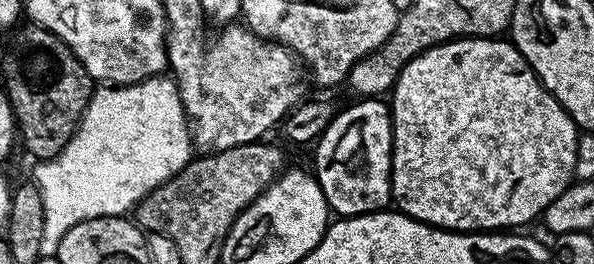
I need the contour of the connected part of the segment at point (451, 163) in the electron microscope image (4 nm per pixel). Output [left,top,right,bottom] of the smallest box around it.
[390,38,578,232]

